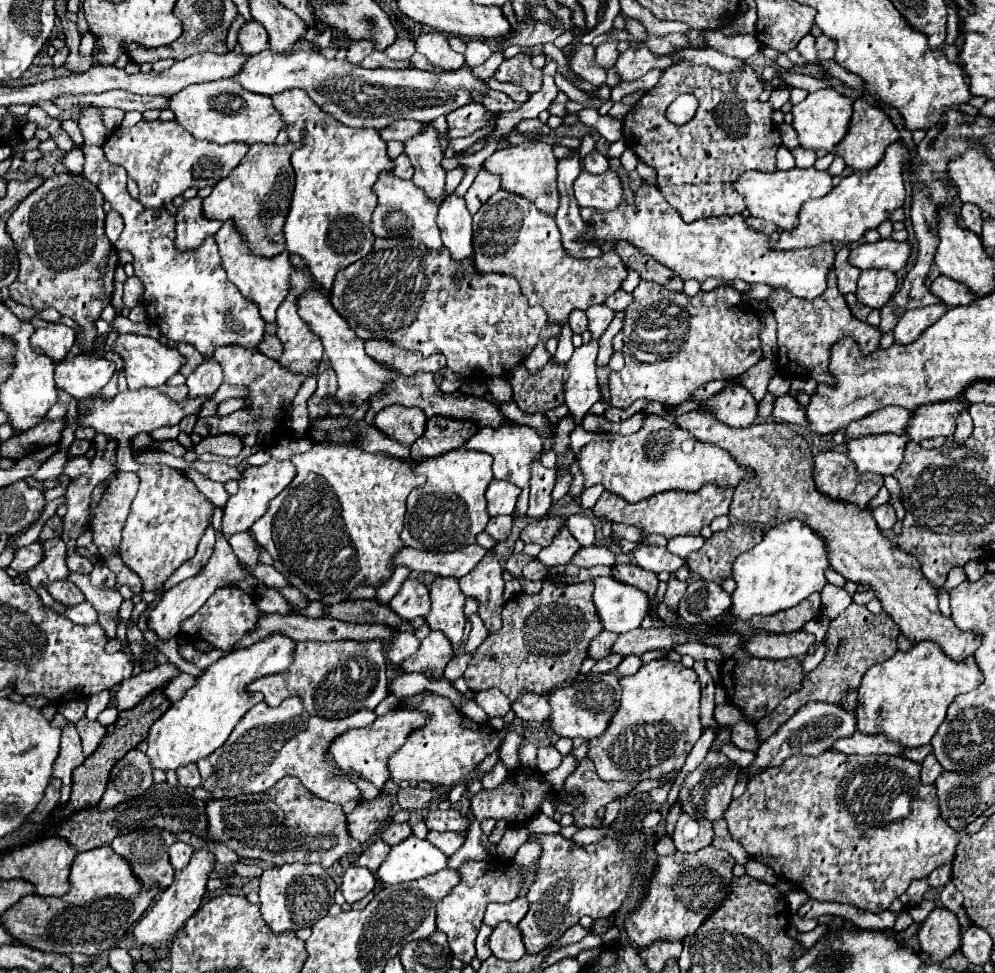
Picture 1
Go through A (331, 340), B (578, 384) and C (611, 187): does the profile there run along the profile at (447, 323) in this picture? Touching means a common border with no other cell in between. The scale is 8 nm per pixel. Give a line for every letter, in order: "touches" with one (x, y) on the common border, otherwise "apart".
A: touches (344, 319)
B: apart
C: apart

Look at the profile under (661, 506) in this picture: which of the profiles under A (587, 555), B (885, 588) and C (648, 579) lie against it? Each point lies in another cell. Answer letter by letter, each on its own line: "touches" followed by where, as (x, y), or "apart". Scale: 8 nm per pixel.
A: apart
B: touches (731, 501)
C: apart

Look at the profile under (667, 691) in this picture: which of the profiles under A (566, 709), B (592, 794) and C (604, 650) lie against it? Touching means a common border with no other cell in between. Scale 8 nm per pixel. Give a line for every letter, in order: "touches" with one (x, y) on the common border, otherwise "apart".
A: touches (613, 714)
B: touches (604, 779)
C: apart

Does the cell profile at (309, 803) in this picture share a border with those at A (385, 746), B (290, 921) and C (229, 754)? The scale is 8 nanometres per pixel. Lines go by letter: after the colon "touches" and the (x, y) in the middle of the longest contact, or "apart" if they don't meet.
A: apart
B: touches (301, 863)
C: touches (275, 783)

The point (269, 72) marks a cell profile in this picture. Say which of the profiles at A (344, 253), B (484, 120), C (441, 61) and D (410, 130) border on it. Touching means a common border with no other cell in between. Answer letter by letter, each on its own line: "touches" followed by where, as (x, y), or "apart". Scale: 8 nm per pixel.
A: touches (325, 111)
B: touches (459, 107)
C: touches (453, 69)
D: touches (400, 119)

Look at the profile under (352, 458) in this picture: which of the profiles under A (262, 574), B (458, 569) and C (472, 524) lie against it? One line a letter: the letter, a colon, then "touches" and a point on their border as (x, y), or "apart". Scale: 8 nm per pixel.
A: touches (282, 574)
B: touches (394, 555)
C: touches (404, 515)

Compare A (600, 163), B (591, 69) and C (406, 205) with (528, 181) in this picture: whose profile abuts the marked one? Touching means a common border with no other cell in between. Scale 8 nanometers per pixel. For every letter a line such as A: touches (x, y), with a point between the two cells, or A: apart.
A: apart
B: apart
C: apart

